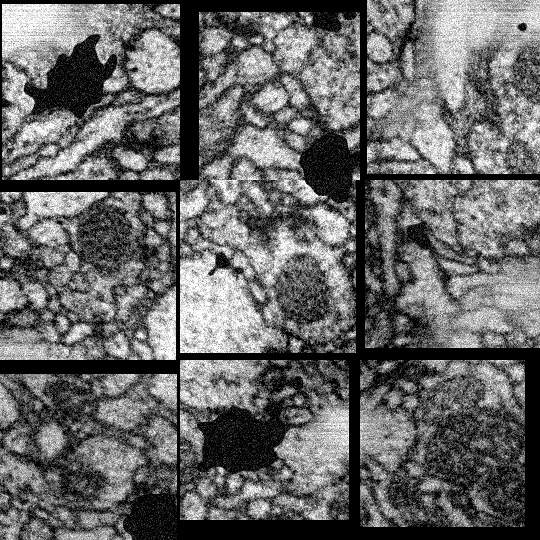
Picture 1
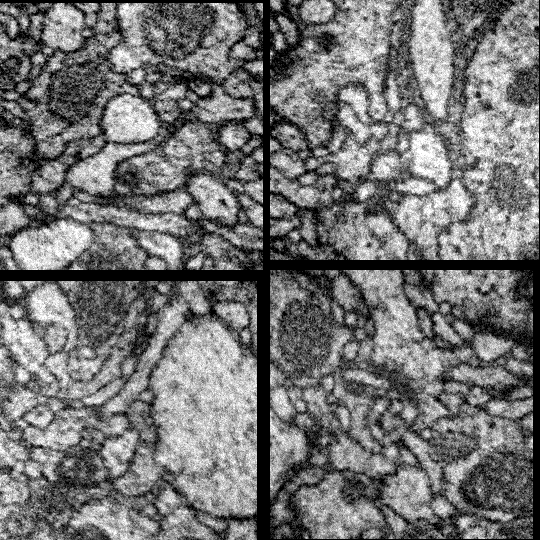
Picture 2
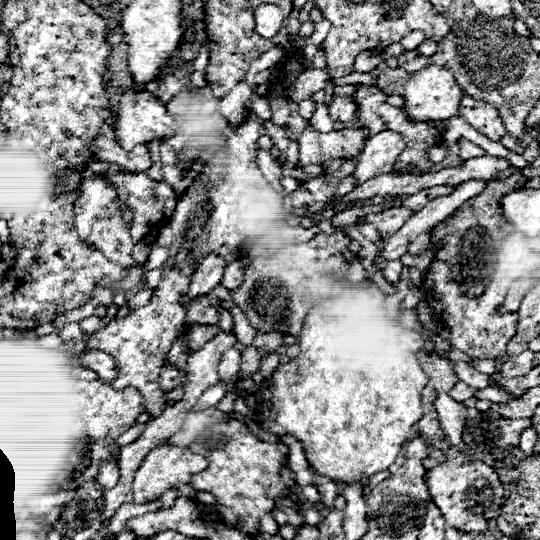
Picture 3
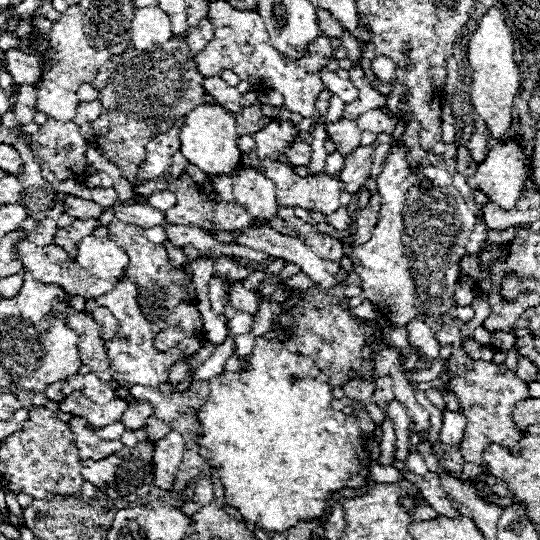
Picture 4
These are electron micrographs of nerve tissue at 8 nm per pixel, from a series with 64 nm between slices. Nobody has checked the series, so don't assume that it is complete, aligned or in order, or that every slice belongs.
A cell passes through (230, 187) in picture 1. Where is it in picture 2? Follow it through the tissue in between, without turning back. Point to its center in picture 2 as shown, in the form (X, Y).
(220, 206)

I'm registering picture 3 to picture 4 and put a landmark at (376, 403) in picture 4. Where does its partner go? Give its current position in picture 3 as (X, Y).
(252, 347)

